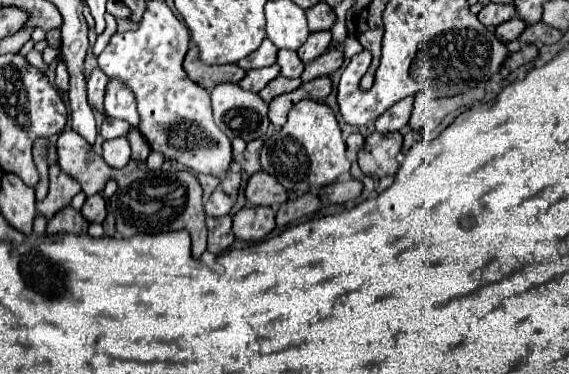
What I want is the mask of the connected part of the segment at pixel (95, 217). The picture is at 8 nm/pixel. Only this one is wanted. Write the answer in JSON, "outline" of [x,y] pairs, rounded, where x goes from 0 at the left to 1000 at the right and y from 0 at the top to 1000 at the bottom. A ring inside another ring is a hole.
{"outline":[[[160,521],[153,527],[149,548],[142,553],[142,570],[146,580],[156,591],[156,596],[181,596],[185,586],[185,537],[181,537],[181,521]]]}

